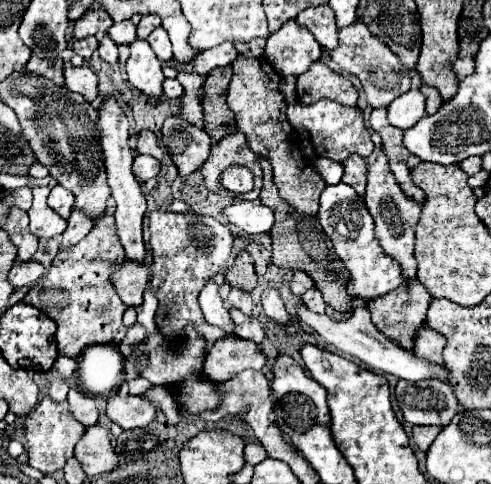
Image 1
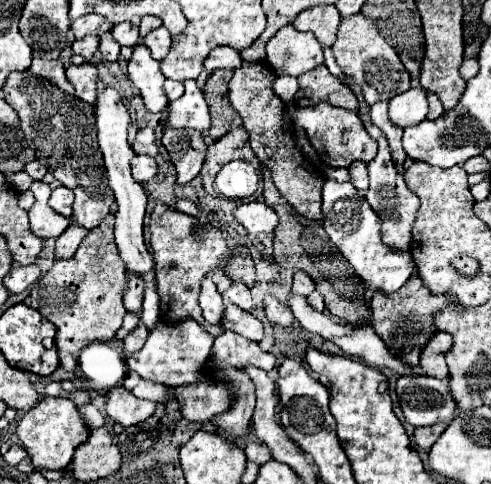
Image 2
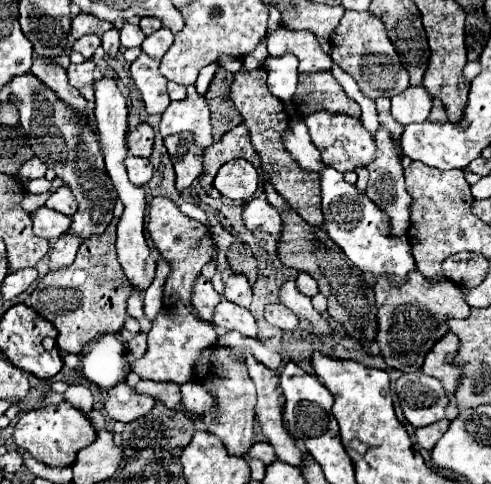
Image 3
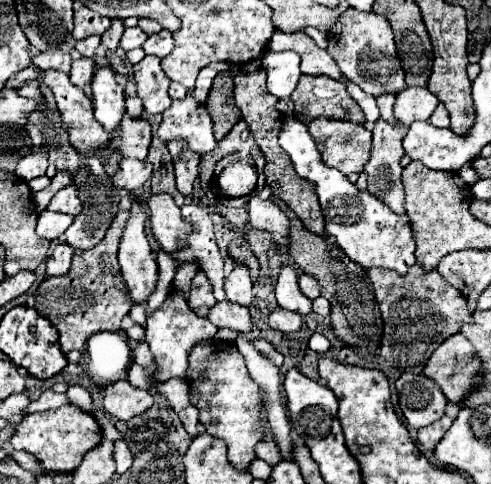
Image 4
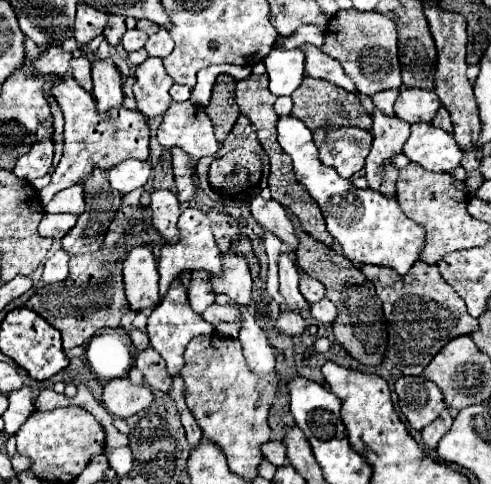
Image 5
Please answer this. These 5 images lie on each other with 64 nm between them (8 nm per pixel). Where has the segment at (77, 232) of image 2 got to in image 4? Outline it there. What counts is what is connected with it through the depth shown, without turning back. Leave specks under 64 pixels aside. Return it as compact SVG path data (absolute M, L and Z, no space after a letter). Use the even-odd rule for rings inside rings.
M58 244L46 262L46 278L64 276L70 270L72 256L74 256L74 252L72 252L72 248L68 248L68 244Z

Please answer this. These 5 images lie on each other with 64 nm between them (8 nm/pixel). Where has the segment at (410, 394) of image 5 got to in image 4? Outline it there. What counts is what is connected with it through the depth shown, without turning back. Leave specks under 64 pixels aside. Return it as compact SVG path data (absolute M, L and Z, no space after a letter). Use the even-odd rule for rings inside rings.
M406 372L396 380L396 390L402 414L412 428L424 428L442 418L448 400L434 380Z

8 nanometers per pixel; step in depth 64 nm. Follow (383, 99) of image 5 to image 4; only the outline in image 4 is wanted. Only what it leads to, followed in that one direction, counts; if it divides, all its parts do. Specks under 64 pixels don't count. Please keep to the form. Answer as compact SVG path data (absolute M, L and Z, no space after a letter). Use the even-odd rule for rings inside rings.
M380 94L378 98L376 98L376 102L378 102L378 108L380 108L380 118L384 118L384 120L390 120L392 124L396 124L396 118L394 118L394 114L392 114L392 106L394 106L394 98L396 98L396 94Z

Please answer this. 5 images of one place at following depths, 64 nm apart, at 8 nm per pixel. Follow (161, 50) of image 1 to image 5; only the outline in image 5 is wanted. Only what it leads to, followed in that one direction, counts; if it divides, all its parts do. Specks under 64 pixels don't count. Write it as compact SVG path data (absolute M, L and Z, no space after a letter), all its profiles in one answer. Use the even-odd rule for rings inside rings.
M160 28L160 32L156 32L156 34L152 34L148 38L148 42L146 42L144 48L146 48L148 56L166 58L172 52L172 48L174 48L174 40L170 38L170 34L168 34L166 28Z

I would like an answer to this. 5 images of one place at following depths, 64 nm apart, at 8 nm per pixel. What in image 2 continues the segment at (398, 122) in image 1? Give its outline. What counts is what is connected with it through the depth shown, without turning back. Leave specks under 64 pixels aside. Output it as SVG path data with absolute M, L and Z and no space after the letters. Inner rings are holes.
M422 86L410 88L404 94L398 94L390 100L390 120L400 126L408 128L426 120L428 114L428 100L426 90Z

